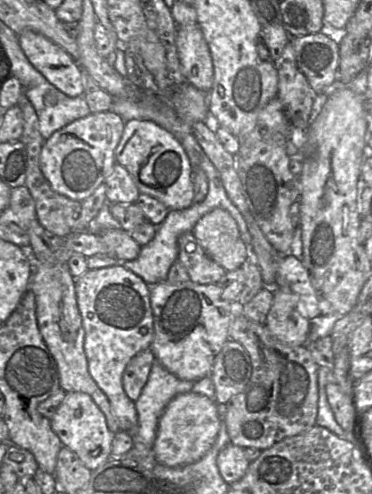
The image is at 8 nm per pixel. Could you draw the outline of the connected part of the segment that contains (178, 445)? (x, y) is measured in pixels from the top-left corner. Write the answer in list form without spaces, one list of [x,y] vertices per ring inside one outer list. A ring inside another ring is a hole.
[[[191,391],[175,396],[159,419],[156,439],[152,446],[156,461],[167,467],[199,461],[215,443],[220,425],[215,401]]]

